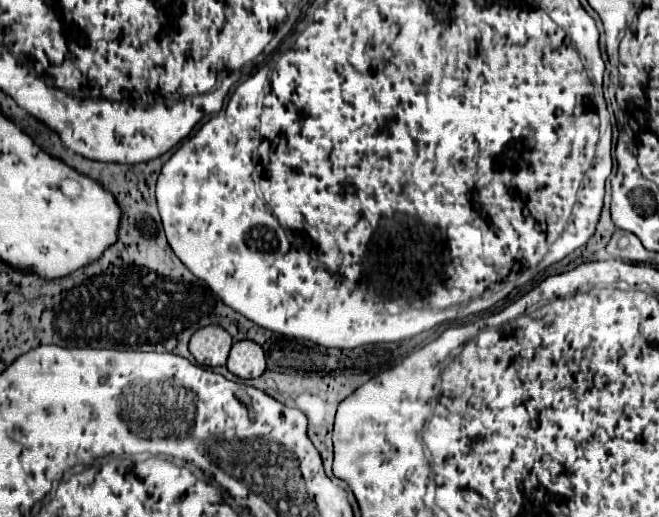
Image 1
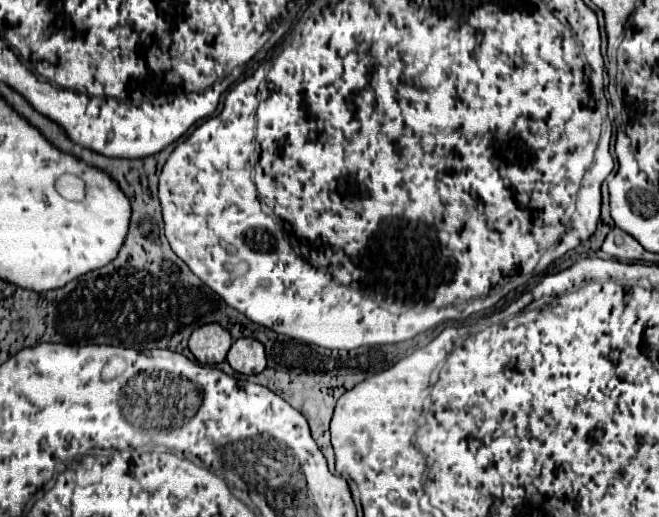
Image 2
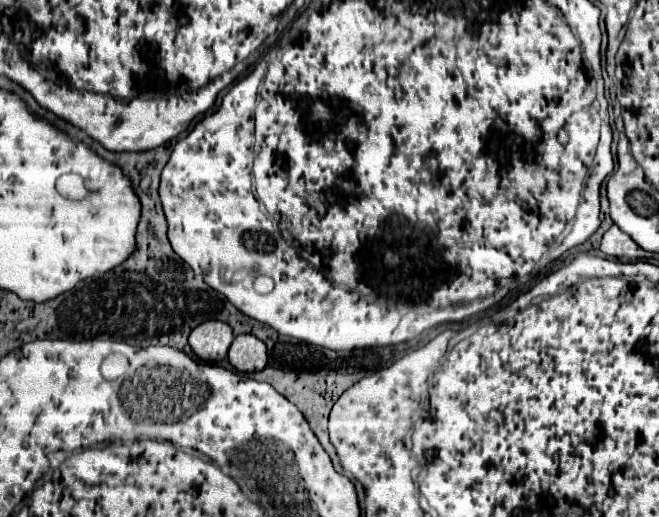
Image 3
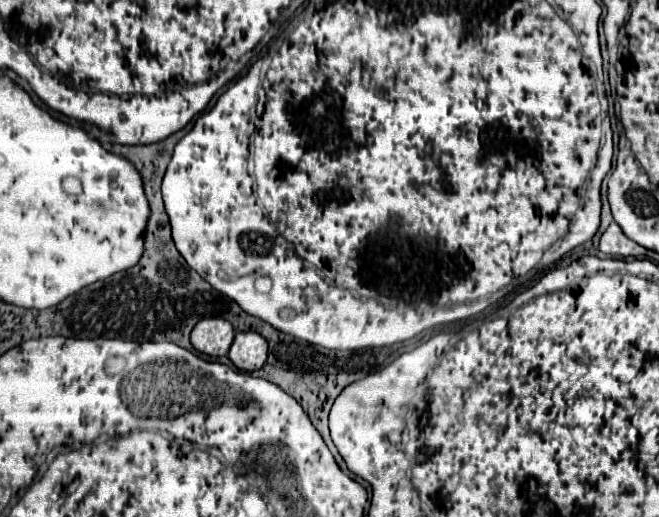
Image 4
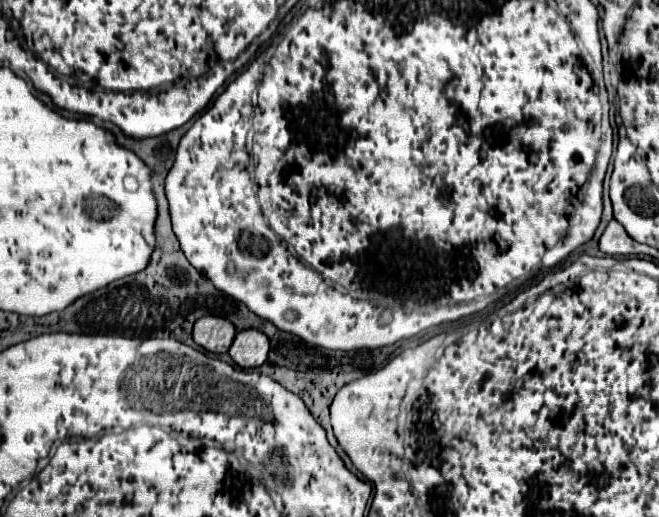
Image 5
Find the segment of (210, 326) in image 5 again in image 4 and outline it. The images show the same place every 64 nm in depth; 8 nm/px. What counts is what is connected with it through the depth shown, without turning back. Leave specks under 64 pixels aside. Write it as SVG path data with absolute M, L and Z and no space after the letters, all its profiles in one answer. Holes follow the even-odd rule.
M204 318L204 320L200 320L200 324L194 326L194 330L190 334L190 342L198 352L212 356L212 358L220 358L220 356L228 354L234 334L236 332L234 332L232 324L228 324L228 320Z

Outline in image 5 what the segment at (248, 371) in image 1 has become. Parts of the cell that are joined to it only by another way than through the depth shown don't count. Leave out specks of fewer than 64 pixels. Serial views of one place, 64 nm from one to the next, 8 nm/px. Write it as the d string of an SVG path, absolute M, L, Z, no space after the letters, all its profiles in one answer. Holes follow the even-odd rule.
M242 330L236 334L230 346L230 358L240 368L258 368L266 362L270 352L270 340L258 330Z

